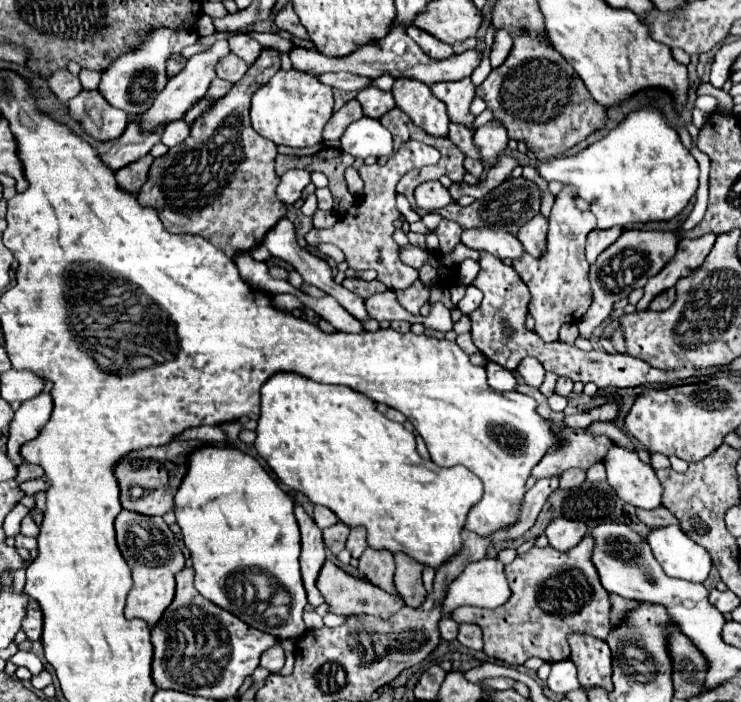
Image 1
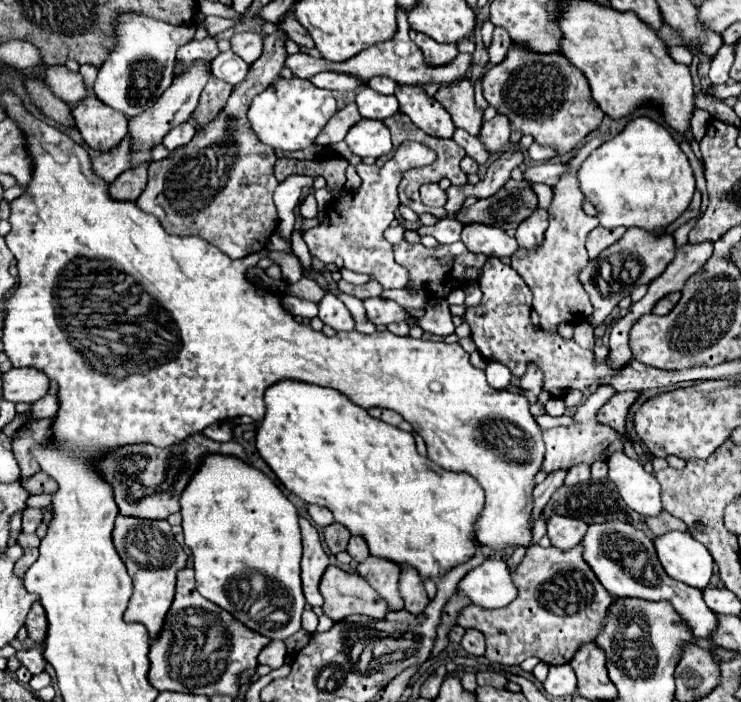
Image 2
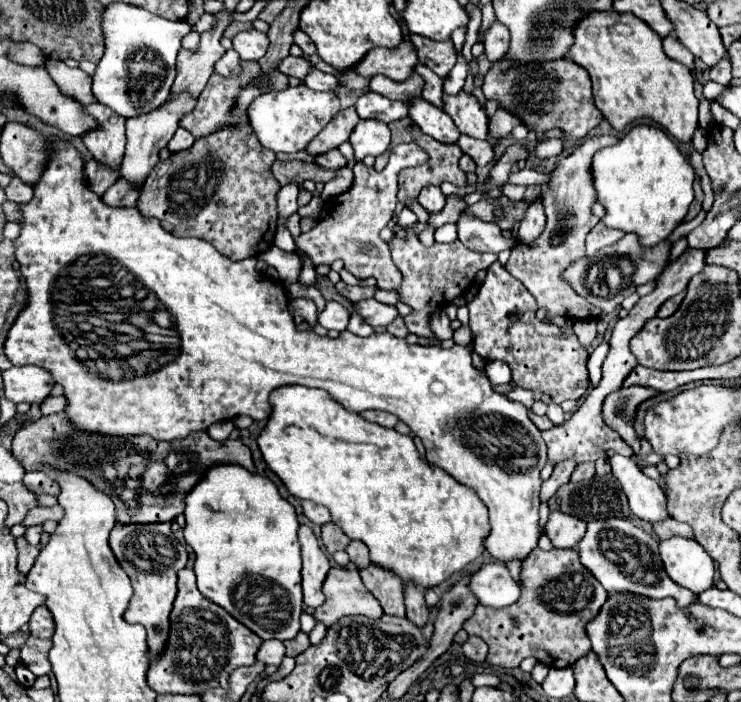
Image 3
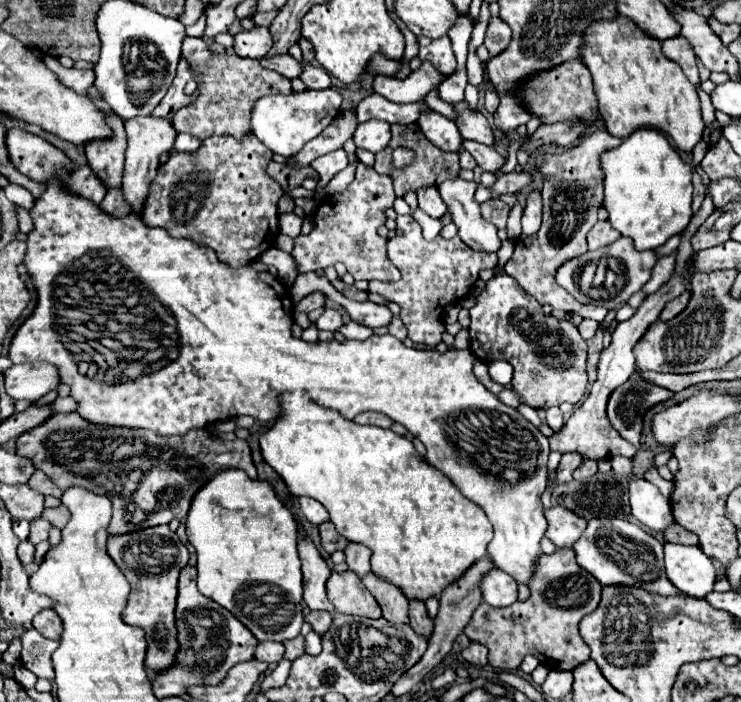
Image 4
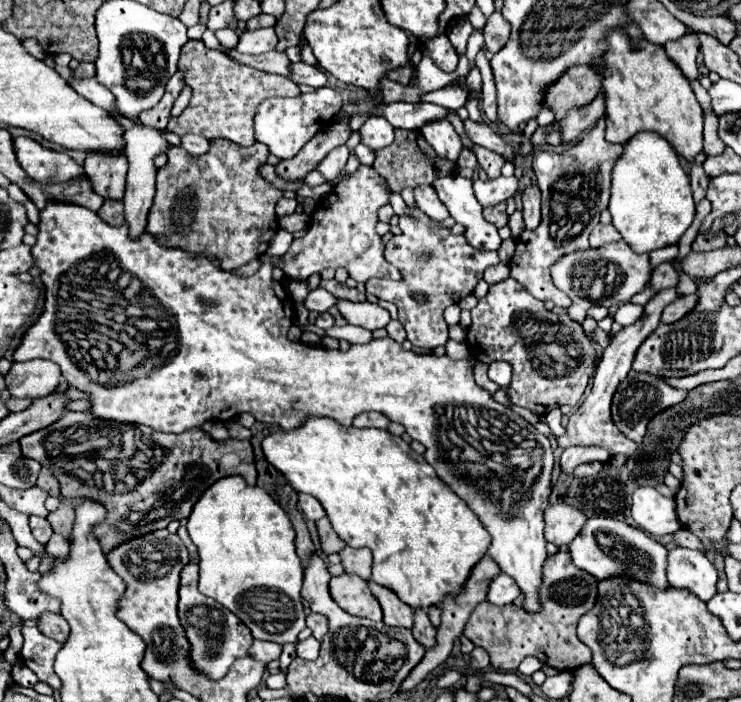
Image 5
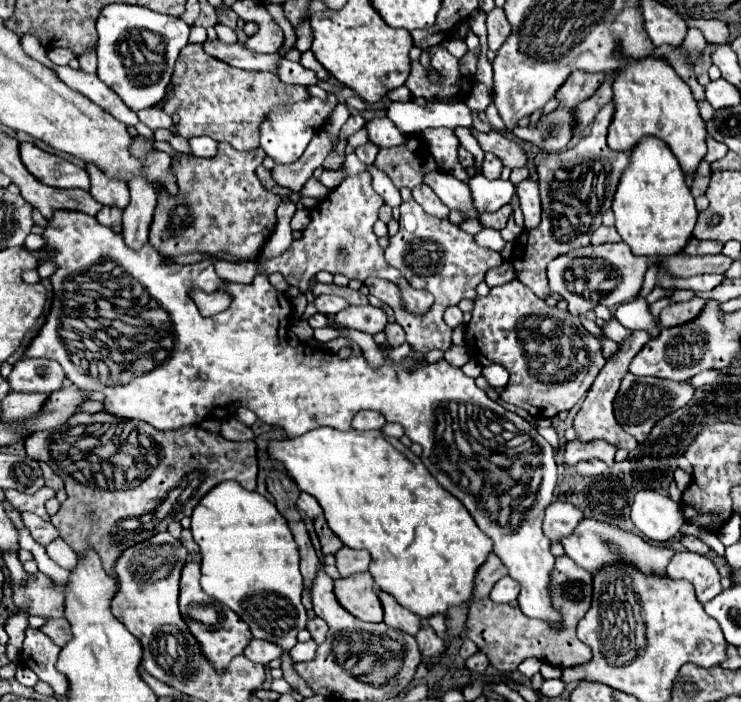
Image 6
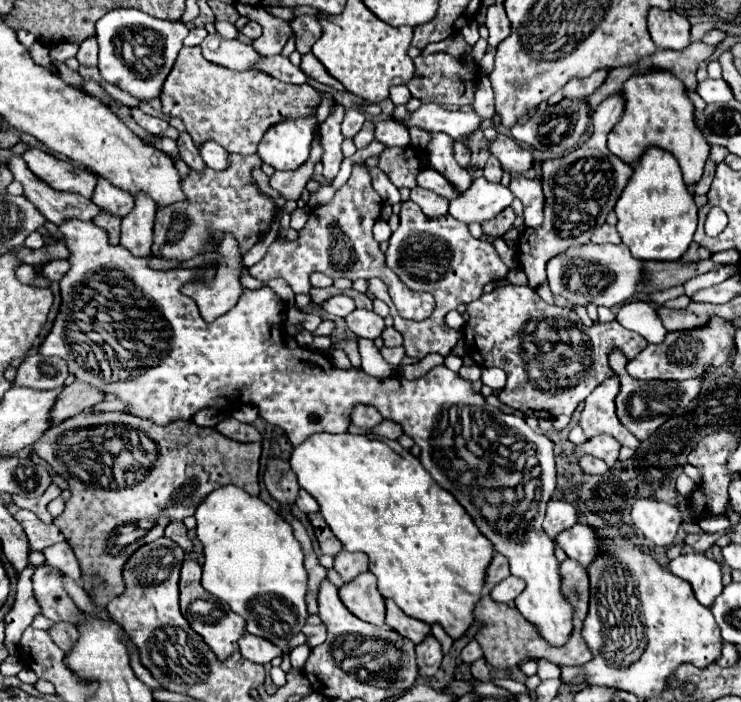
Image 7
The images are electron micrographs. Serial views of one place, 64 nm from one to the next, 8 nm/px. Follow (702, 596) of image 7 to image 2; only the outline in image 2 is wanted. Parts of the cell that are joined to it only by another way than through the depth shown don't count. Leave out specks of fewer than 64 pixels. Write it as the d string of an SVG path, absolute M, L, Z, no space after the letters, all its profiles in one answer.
M668 532L654 540L666 574L692 588L704 590L712 578L712 556L688 532Z

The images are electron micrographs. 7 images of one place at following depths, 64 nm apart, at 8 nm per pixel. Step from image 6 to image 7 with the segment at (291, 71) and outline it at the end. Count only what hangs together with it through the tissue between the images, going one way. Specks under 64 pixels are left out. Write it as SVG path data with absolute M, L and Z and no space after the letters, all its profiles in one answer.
M280 54L278 56L262 56L256 64L256 68L252 68L252 70L266 72L288 84L304 84L308 80L308 76L298 66L294 66L288 58L284 58Z

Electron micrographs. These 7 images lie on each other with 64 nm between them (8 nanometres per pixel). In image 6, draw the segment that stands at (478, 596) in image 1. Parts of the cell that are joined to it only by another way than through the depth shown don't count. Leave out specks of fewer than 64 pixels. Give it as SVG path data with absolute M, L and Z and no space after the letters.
M504 576L502 580L498 580L490 592L490 600L504 604L504 602L514 602L520 594L520 584L516 584L516 580L512 580L510 576Z

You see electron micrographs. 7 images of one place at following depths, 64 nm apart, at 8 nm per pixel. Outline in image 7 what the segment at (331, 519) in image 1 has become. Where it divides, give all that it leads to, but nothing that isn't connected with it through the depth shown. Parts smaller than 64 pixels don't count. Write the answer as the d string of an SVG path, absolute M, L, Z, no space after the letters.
M304 490L298 492L296 506L298 506L302 512L306 512L306 514L310 514L310 512L318 512L318 502L316 502L308 492L304 492Z

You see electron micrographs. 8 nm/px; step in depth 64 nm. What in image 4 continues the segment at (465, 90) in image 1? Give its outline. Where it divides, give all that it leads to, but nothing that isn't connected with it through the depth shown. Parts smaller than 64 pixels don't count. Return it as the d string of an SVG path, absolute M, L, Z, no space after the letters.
M466 102L458 104L456 112L458 112L456 126L458 126L464 140L474 140L474 142L480 142L480 144L486 144L486 146L494 146L492 126L480 112L468 110Z

